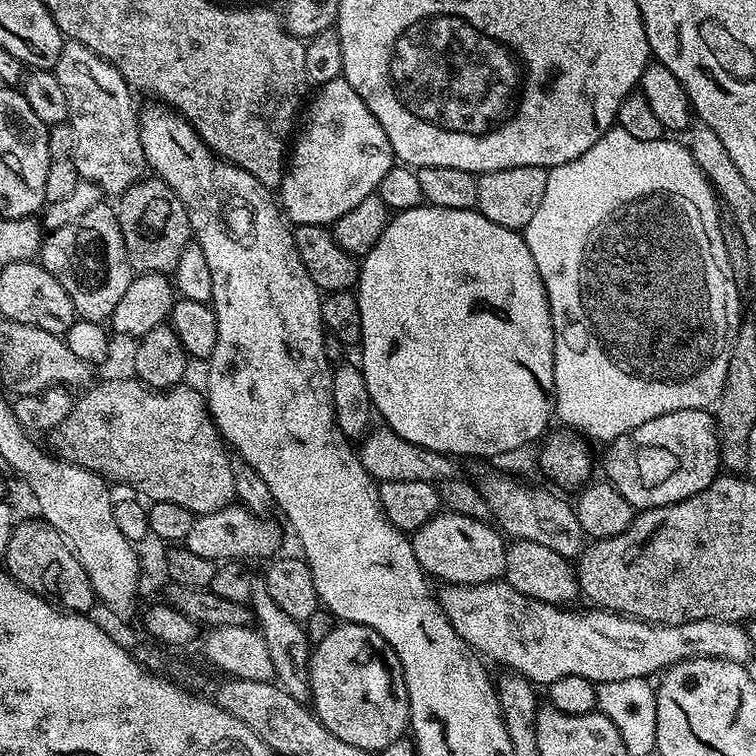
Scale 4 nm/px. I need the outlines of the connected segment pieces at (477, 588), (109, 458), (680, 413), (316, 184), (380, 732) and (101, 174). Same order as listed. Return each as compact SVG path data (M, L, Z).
M493 582L491 584L446 584L439 589L438 599L440 605L444 607L445 614L448 615L448 620L454 626L454 630L463 640L466 641L467 644L471 646L473 652L479 654L481 657L487 658L489 661L492 659L497 660L500 664L505 664L505 666L508 667L506 669L523 676L536 686L539 686L539 684L541 684L541 686L547 686L554 682L558 682L558 678L566 678L567 676L581 676L582 678L595 682L597 685L615 684L616 681L622 679L642 679L644 677L652 678L671 668L673 664L676 664L680 660L689 660L695 656L722 658L723 660L729 660L730 662L744 664L745 662L748 662L748 659L752 656L752 652L754 652L754 646L750 642L747 631L745 631L739 623L731 620L695 620L694 622L686 622L685 624L648 624L645 620L635 620L629 616L619 616L616 612L609 612L607 610L572 612L576 610L573 610L568 606L547 604L541 600L535 600L529 596L518 594L518 590L514 590L506 582Z
M129 378L129 380L108 380L105 384L98 385L97 388L89 387L87 391L83 393L85 396L82 397L81 400L79 397L79 399L73 403L70 414L66 414L66 418L63 422L59 424L57 428L52 429L50 439L52 439L53 450L51 449L51 451L55 453L59 459L68 461L69 464L77 464L83 468L89 468L91 472L97 472L99 476L104 477L105 481L111 482L113 485L115 485L114 483L125 484L126 487L133 488L133 490L136 491L133 493L139 494L145 501L178 502L178 506L186 506L186 510L190 510L195 517L214 514L236 500L234 470L232 469L234 460L224 441L221 440L220 432L216 429L215 424L213 424L211 416L208 415L208 405L205 397L201 395L201 393L199 396L192 388L184 387L185 386L177 386L167 390L150 390L135 378Z
M695 408L694 410L674 410L670 414L662 414L658 418L650 418L650 422L642 422L642 426L638 426L634 430L630 430L626 434L622 434L618 439L611 441L607 445L608 453L604 456L604 472L608 483L617 488L622 497L626 498L628 503L632 504L633 509L643 510L645 508L657 508L658 506L666 506L667 504L677 504L686 498L690 498L694 494L698 494L702 490L706 490L706 486L710 486L710 482L714 482L718 473L721 471L720 462L720 443L716 437L716 417L711 411L703 408Z
M343 78L331 80L319 85L315 92L307 101L298 135L291 145L284 177L280 179L278 203L293 225L331 226L346 210L354 210L362 198L375 193L382 178L386 178L386 170L392 168L394 157L386 130L382 130L378 118L370 114L350 82Z
M337 623L326 638L312 648L312 660L308 663L310 674L308 681L312 687L311 707L330 730L342 742L350 742L350 746L362 746L370 754L378 754L390 742L401 739L409 731L408 722L408 687L402 674L402 666L398 662L398 654L374 630L361 624Z
M77 40L65 43L54 71L66 93L67 123L74 130L71 160L80 178L94 182L109 197L119 197L121 192L146 176L138 107L132 101L133 89L117 68Z

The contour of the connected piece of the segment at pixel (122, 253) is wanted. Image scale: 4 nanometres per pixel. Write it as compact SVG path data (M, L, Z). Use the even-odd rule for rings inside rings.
M104 202L82 214L78 222L48 232L43 237L38 260L62 282L66 294L70 294L70 302L74 302L77 317L82 320L107 321L134 275L115 211Z

